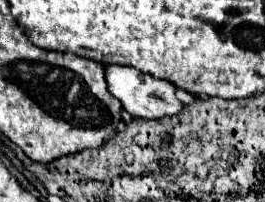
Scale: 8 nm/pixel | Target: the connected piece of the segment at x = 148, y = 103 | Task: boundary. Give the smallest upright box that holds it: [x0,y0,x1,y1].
[106,65,184,119]

